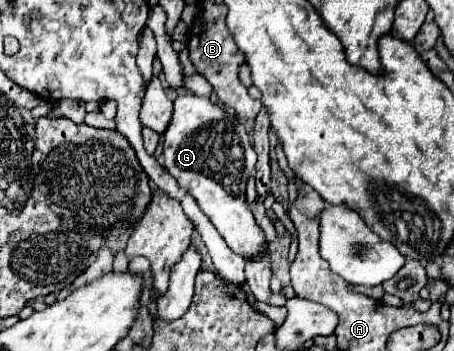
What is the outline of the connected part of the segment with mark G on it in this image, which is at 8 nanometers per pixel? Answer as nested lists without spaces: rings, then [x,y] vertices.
[[[179,95],[173,105],[171,123],[163,133],[165,169],[177,179],[179,187],[195,197],[227,245],[243,257],[253,257],[265,245],[265,235],[245,203],[245,183],[257,155],[243,123],[219,105],[213,105],[207,97]]]

